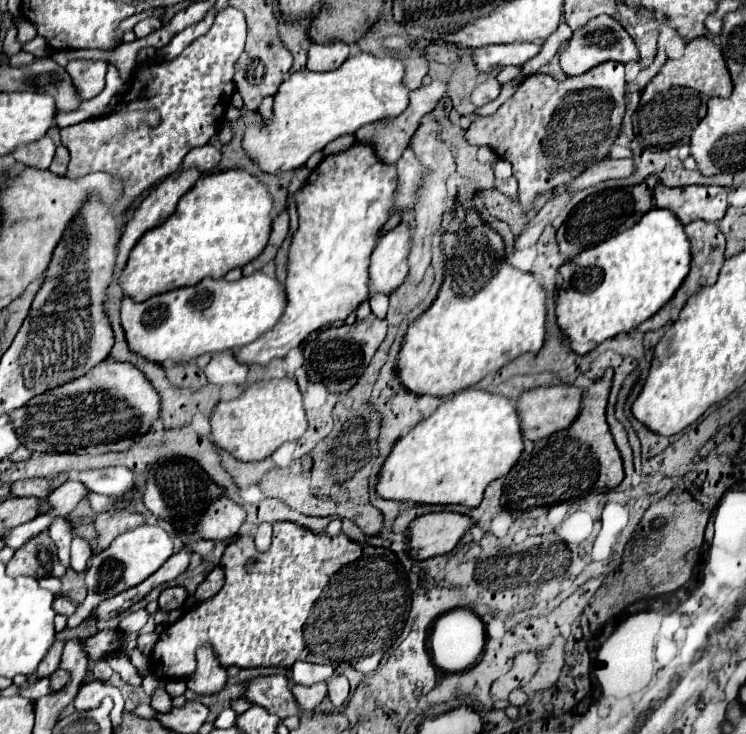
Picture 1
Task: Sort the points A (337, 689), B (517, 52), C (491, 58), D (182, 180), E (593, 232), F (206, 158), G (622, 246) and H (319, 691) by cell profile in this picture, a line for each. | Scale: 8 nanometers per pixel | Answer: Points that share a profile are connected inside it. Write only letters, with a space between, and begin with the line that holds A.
A
B C
D
E
F
G
H

